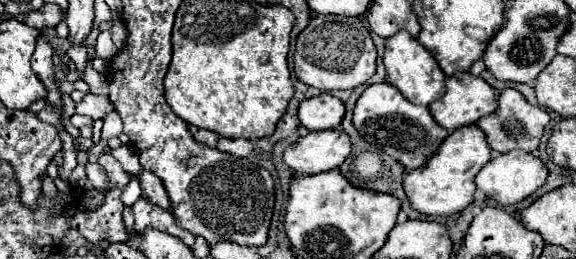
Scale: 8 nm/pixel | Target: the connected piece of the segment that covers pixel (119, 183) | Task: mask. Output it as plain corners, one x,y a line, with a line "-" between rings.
103,154
99,156
99,164
105,168
107,172
107,180
109,180
109,190
113,188
125,188
131,180
131,176
121,168
121,164
111,156
111,154

